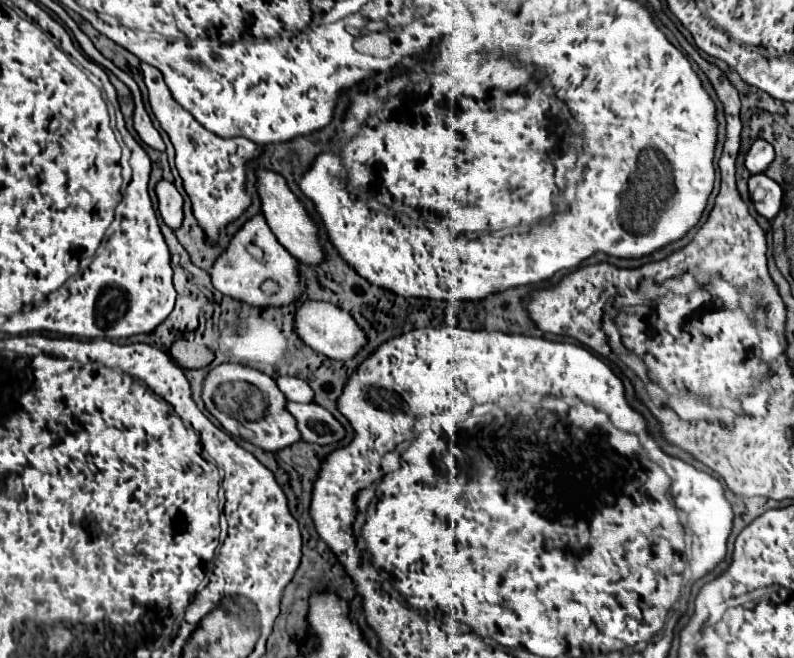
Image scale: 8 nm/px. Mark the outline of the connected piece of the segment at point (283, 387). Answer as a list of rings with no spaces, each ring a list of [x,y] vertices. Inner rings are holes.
[[[277,376],[275,382],[287,400],[291,400],[291,402],[313,402],[313,390],[309,388],[309,384],[305,380],[293,378],[293,376]]]

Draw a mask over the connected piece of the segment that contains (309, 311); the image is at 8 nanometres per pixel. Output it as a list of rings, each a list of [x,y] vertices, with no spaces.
[[[305,300],[297,306],[295,316],[293,316],[293,332],[303,340],[305,346],[313,348],[319,354],[325,354],[331,360],[349,360],[353,358],[363,346],[365,346],[365,336],[357,322],[347,314],[345,310],[339,310],[337,306],[329,302],[319,302],[319,300]]]

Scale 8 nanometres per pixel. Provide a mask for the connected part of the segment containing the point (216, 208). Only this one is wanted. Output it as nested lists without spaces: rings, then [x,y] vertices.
[[[141,64],[141,70],[149,90],[151,110],[175,146],[175,166],[183,178],[183,188],[191,198],[193,214],[207,232],[207,238],[217,242],[221,230],[239,218],[251,204],[245,190],[245,170],[247,162],[259,154],[259,146],[255,142],[247,142],[247,138],[219,138],[209,130],[203,130],[203,126],[187,110],[181,110],[181,106],[175,104],[159,70],[147,64]]]

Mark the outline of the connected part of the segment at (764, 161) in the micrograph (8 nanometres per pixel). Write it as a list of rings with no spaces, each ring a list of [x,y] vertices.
[[[755,140],[751,150],[747,152],[745,156],[745,168],[751,172],[751,174],[761,174],[769,168],[769,164],[773,162],[773,146],[765,140]]]

